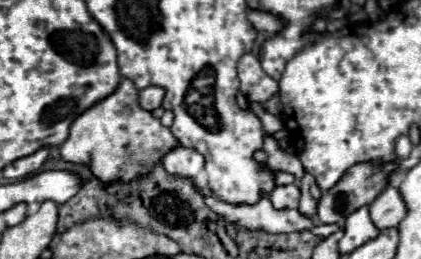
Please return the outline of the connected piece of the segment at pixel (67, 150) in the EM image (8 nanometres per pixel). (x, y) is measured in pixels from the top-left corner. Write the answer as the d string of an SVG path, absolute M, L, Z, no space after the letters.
M121 78L113 94L79 114L61 146L63 160L87 164L101 182L131 182L133 178L149 172L171 148L177 146L177 138L173 138L171 130L165 128L151 112L139 108L137 94L139 90L133 86L133 82Z

